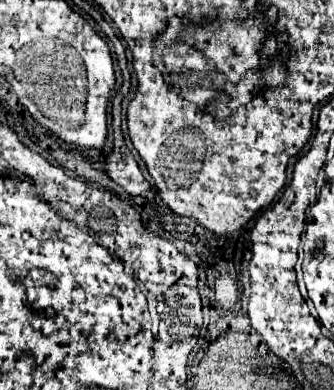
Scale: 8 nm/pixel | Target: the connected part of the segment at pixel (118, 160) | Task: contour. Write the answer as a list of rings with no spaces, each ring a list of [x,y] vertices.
[[[117,98],[115,104],[112,104],[112,127],[115,130],[115,146],[113,146],[113,152],[105,158],[105,170],[111,176],[111,180],[121,184],[129,194],[133,194],[133,196],[147,194],[147,192],[153,190],[153,186],[151,186],[151,182],[147,182],[143,178],[137,160],[133,158],[133,154],[125,146],[123,132],[121,132],[122,114],[119,100],[121,98]]]

